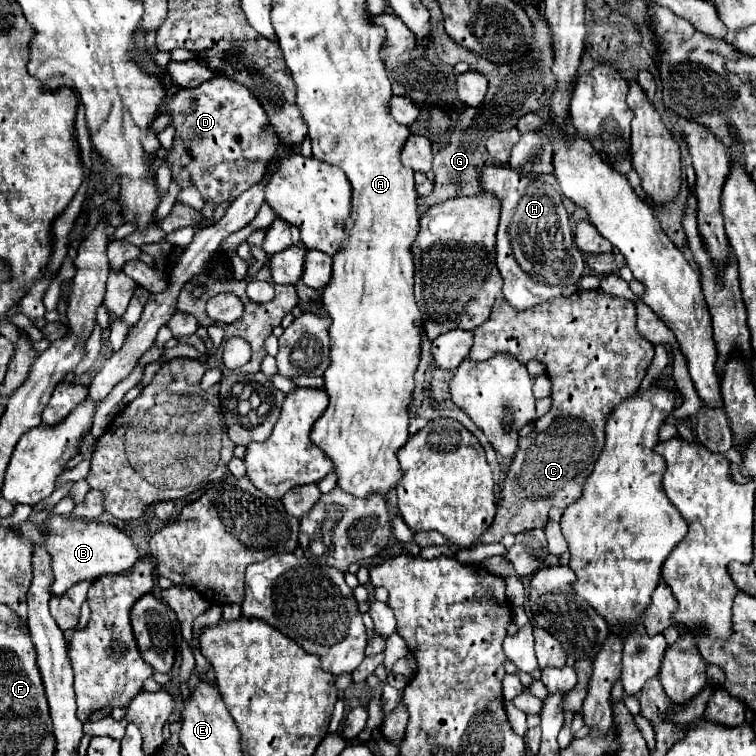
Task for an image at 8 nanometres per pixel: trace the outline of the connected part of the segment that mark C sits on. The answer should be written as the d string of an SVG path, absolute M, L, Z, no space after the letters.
M577 290L569 298L551 298L521 312L509 306L505 298L497 298L489 320L477 326L473 334L475 342L469 358L489 360L493 358L493 354L509 354L523 365L529 362L529 358L536 358L545 366L545 374L553 382L553 406L545 416L537 420L535 430L521 438L519 450L513 458L513 464L505 478L505 486L497 500L497 516L491 528L477 542L491 544L499 542L507 532L519 534L531 528L543 528L547 522L547 512L553 506L567 508L581 496L585 478L591 474L593 464L605 444L605 420L609 412L621 402L621 398L631 396L633 390L639 388L653 360L653 344L645 342L645 338L637 334L635 304L625 298L601 294L601 290Z

